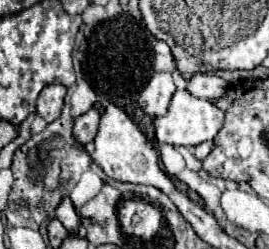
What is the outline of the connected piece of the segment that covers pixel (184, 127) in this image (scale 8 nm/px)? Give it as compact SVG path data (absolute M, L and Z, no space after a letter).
M175 91L171 105L167 109L167 115L155 117L155 135L159 143L169 143L169 145L185 145L185 147L195 147L203 141L215 139L215 135L221 131L225 121L225 113L211 101L193 97L189 91Z

